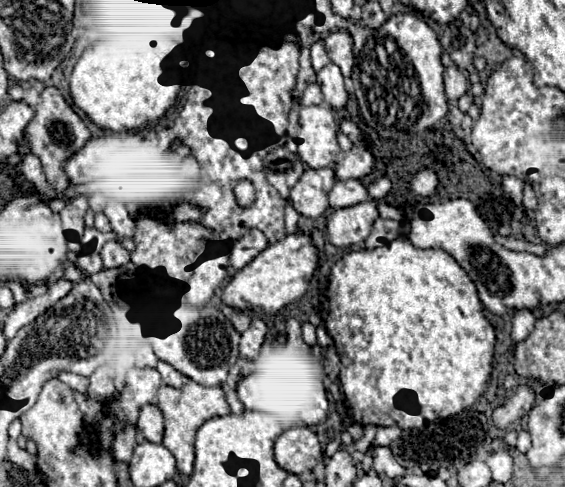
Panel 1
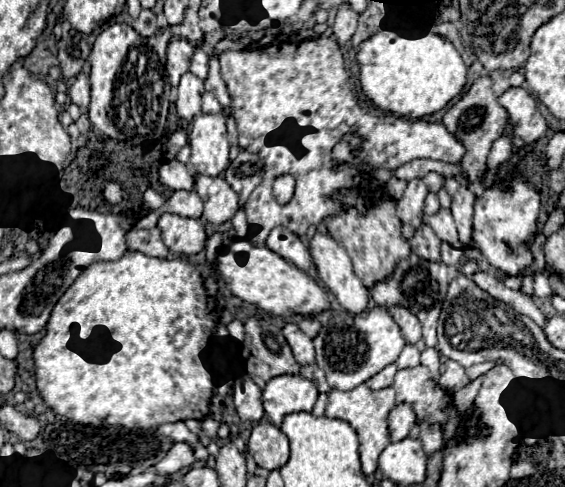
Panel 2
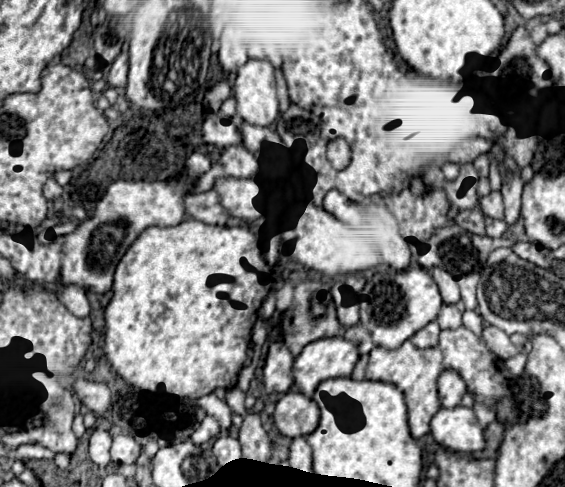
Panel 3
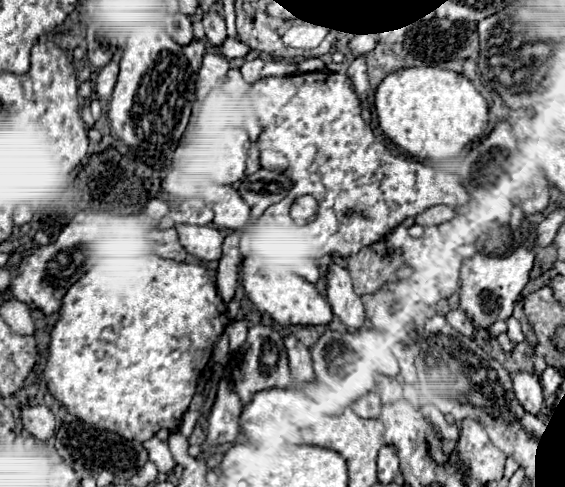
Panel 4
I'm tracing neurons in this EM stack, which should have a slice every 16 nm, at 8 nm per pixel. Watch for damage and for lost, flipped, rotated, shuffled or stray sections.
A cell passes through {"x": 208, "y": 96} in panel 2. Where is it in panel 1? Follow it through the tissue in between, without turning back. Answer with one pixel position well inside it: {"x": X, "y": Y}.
{"x": 313, "y": 96}

